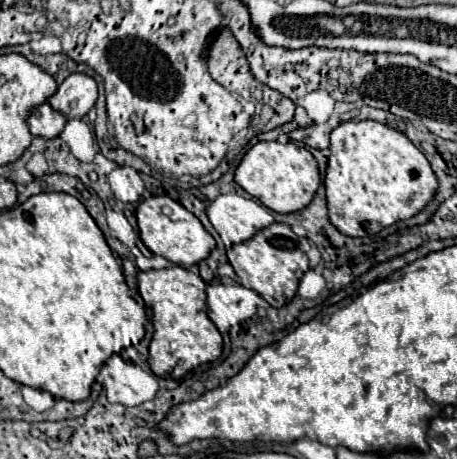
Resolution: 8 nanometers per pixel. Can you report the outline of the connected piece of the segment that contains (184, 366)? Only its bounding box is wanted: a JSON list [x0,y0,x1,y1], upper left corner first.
[137,266,223,379]

